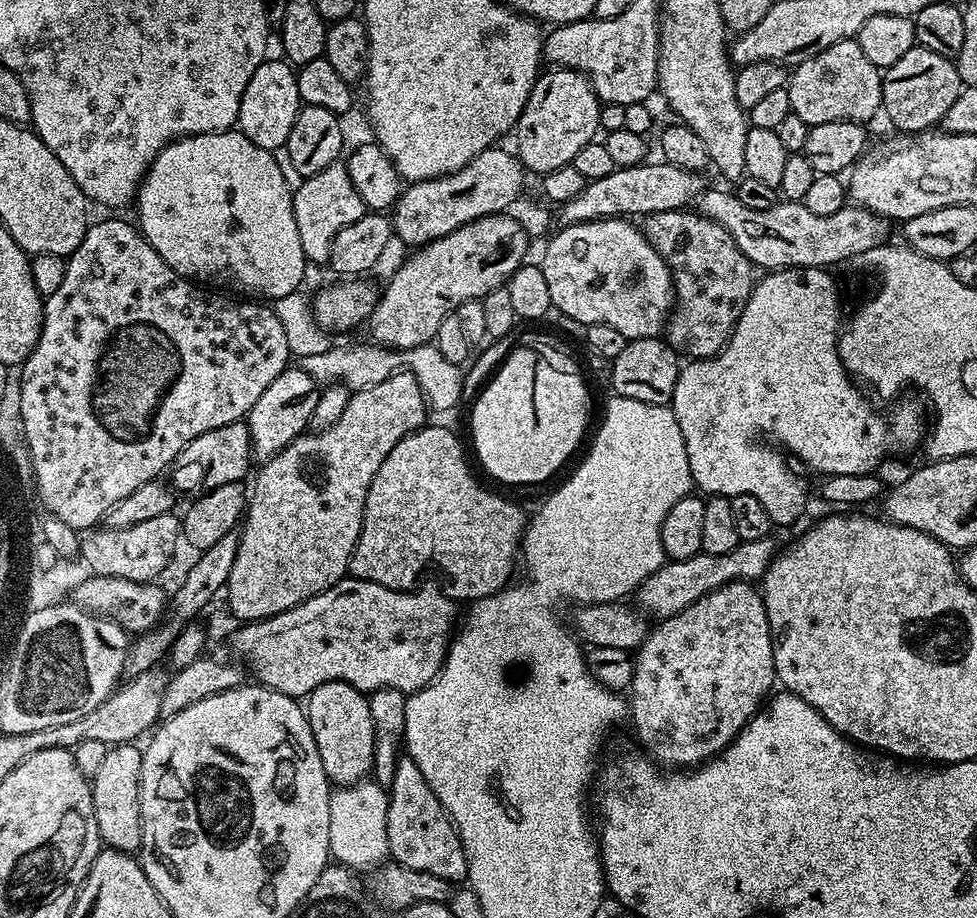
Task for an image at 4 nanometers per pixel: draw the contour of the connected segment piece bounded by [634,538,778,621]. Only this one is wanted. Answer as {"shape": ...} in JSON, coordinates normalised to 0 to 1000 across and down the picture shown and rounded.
{"shape":[[[787,586],[772,590],[758,590],[754,597],[743,603],[727,603],[718,599],[711,606],[701,610],[685,609],[673,621],[669,621],[669,625],[665,625],[665,630],[657,633],[651,642],[649,649],[650,653],[655,653],[654,666],[664,672],[671,671],[672,676],[678,676],[684,671],[702,664],[702,660],[714,656],[714,651],[747,634],[752,632],[777,633],[789,614],[790,607],[795,605],[796,596],[794,597],[792,589],[793,587]]]}

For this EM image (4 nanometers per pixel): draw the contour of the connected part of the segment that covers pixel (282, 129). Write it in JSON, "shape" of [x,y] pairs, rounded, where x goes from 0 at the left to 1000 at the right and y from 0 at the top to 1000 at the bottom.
{"shape":[[[271,64],[264,76],[260,76],[260,85],[256,85],[248,102],[248,115],[244,115],[242,130],[244,143],[254,151],[254,156],[266,163],[281,163],[294,158],[297,137],[301,137],[301,129],[309,117],[303,88],[304,75],[294,64],[278,64]]]}

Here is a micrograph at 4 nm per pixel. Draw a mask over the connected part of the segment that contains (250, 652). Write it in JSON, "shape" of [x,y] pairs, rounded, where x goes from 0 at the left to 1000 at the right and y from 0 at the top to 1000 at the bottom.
{"shape":[[[353,630],[346,633],[342,638],[330,643],[317,651],[313,651],[308,658],[301,660],[297,664],[273,671],[271,675],[247,679],[245,681],[246,685],[234,695],[233,702],[237,705],[240,714],[247,715],[247,717],[242,717],[247,720],[255,719],[258,722],[258,732],[262,735],[259,736],[261,744],[267,745],[270,749],[280,752],[285,756],[293,756],[300,760],[314,760],[318,754],[325,752],[325,747],[330,747],[334,743],[354,743],[374,756],[386,754],[389,749],[402,749],[408,754],[421,756],[445,741],[446,735],[450,732],[450,727],[454,724],[454,718],[459,716],[459,704],[465,696],[465,685],[469,680],[469,671],[467,675],[468,659],[464,654],[460,649],[455,649],[449,639],[434,639],[427,639],[421,645],[408,645],[407,643],[399,643],[395,638],[387,638],[383,634]]]}

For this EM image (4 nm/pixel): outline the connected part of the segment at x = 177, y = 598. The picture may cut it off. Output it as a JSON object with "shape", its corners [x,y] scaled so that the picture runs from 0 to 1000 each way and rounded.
{"shape":[[[245,578],[231,582],[231,586],[226,586],[224,590],[219,590],[219,595],[208,598],[205,606],[192,619],[192,624],[188,627],[188,633],[180,641],[180,646],[175,646],[171,655],[171,666],[176,666],[172,672],[169,670],[155,686],[148,686],[134,698],[131,707],[131,722],[129,732],[132,737],[145,734],[149,730],[161,727],[171,716],[174,704],[182,695],[182,691],[188,685],[189,680],[198,679],[201,671],[217,654],[217,648],[221,644],[228,642],[235,630],[235,621],[240,617],[240,608],[244,603],[246,594]]]}

